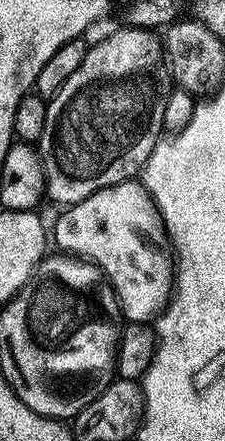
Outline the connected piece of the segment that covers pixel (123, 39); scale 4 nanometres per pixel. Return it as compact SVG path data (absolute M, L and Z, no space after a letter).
M123 26L119 32L114 32L111 36L104 37L99 44L91 43L87 47L84 54L84 62L80 62L80 67L72 74L72 78L68 78L68 82L64 82L64 86L60 86L60 90L56 95L49 97L46 105L44 134L40 134L36 147L39 156L42 157L42 169L46 179L46 196L48 200L51 200L54 204L62 204L61 206L78 206L81 205L83 200L89 200L92 194L104 192L108 186L116 186L117 184L133 181L141 173L152 154L152 150L156 146L156 142L164 132L164 110L166 109L168 87L166 88L167 73L164 71L164 68L164 73L162 73L161 67L163 68L163 65L160 63L159 41L151 31L144 28Z

